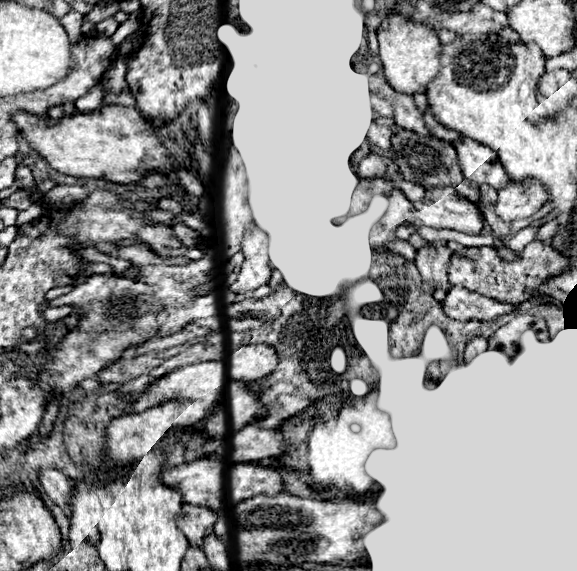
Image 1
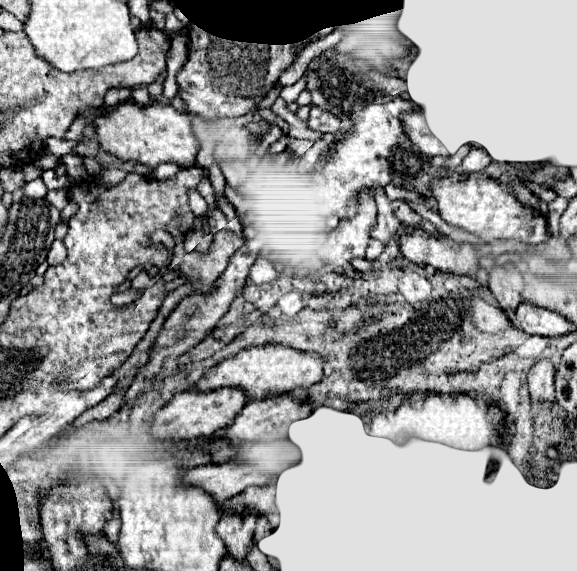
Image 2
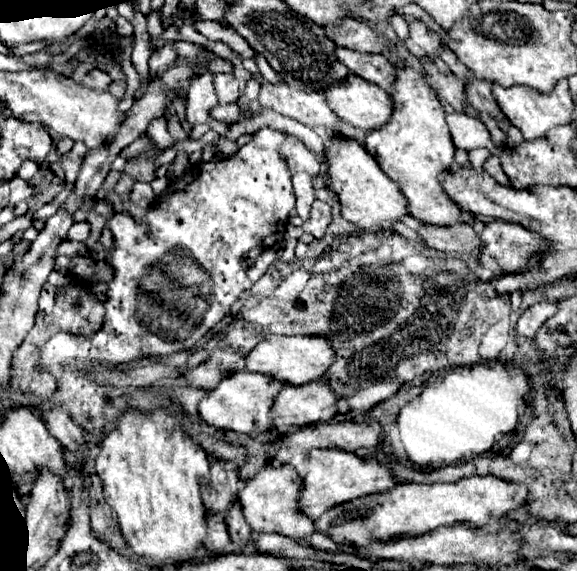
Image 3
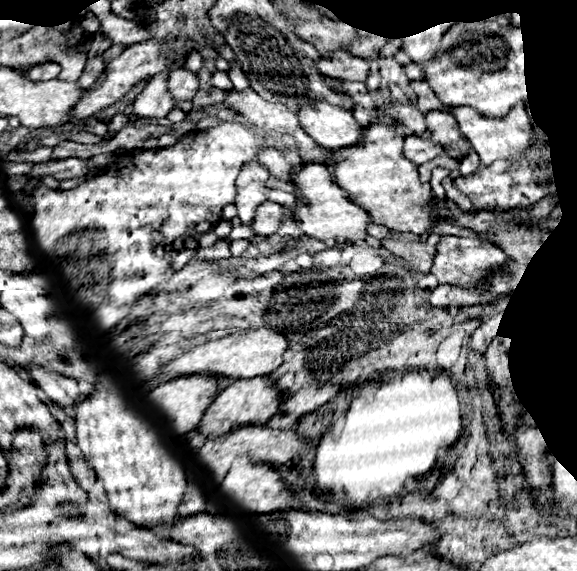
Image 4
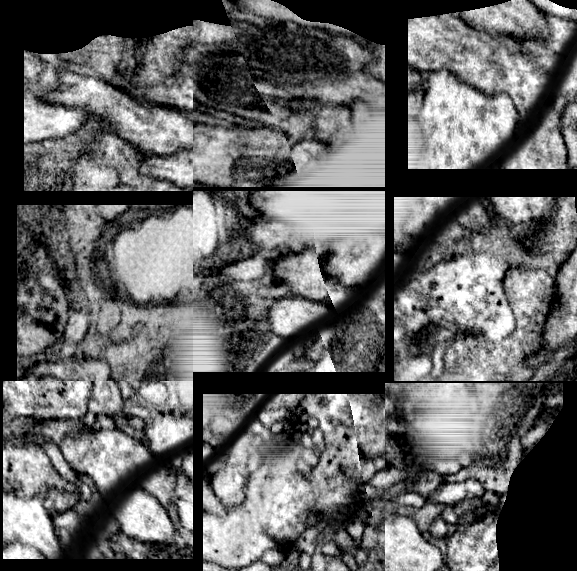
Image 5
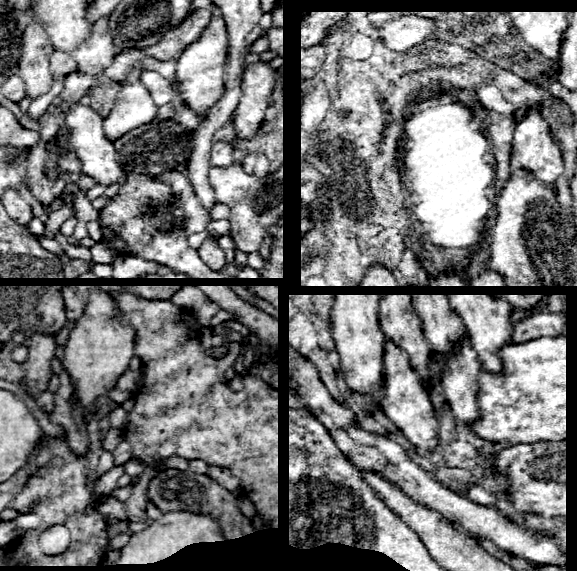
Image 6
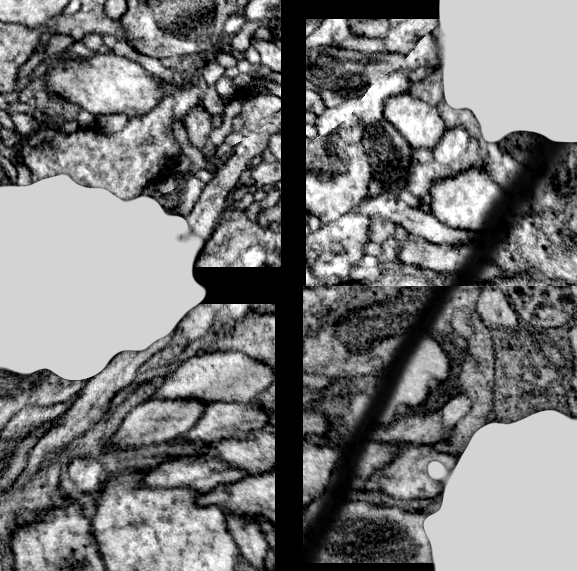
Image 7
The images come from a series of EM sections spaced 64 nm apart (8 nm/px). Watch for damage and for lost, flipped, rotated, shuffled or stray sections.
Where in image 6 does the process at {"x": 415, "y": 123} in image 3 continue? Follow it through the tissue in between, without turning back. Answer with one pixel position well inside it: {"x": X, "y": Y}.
{"x": 200, "y": 71}

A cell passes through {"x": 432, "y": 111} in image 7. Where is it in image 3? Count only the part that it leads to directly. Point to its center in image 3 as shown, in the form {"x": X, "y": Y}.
{"x": 359, "y": 103}

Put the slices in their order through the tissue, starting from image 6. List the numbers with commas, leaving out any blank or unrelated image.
6, 7, 2, 1, 5, 4, 3

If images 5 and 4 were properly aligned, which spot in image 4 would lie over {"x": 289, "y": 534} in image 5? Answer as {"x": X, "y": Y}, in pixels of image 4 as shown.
{"x": 192, "y": 144}

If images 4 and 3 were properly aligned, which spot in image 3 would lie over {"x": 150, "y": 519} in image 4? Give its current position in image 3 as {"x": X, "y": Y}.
{"x": 177, "y": 568}

